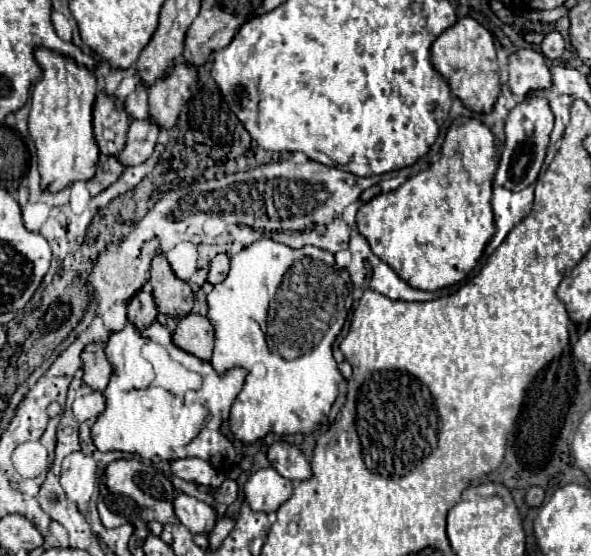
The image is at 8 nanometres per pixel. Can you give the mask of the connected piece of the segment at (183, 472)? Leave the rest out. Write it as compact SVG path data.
M180 458L170 462L170 472L182 480L202 484L208 488L216 488L222 480L222 476L216 474L216 470L200 458Z

